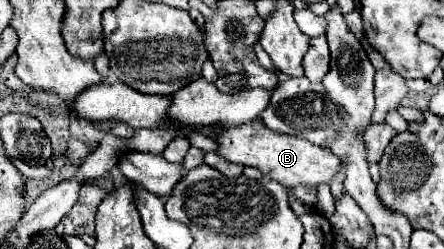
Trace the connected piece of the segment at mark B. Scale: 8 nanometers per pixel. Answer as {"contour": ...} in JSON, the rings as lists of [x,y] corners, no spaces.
{"contour":[[[253,118],[251,122],[245,122],[239,126],[211,124],[207,136],[217,144],[217,154],[221,158],[235,164],[243,164],[243,166],[253,166],[261,170],[265,176],[269,176],[271,180],[283,184],[285,188],[293,188],[297,184],[317,186],[319,182],[331,182],[341,162],[333,152],[319,148],[301,136],[279,134],[267,128],[261,118]]]}

